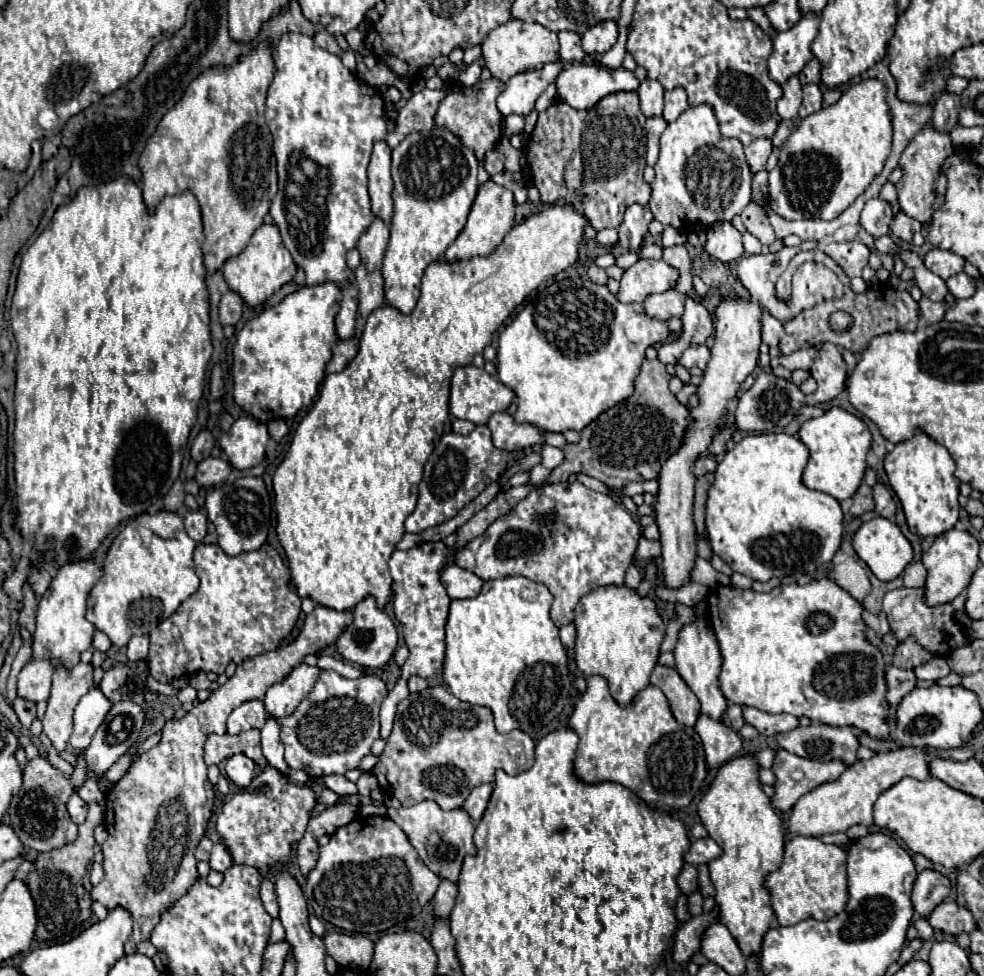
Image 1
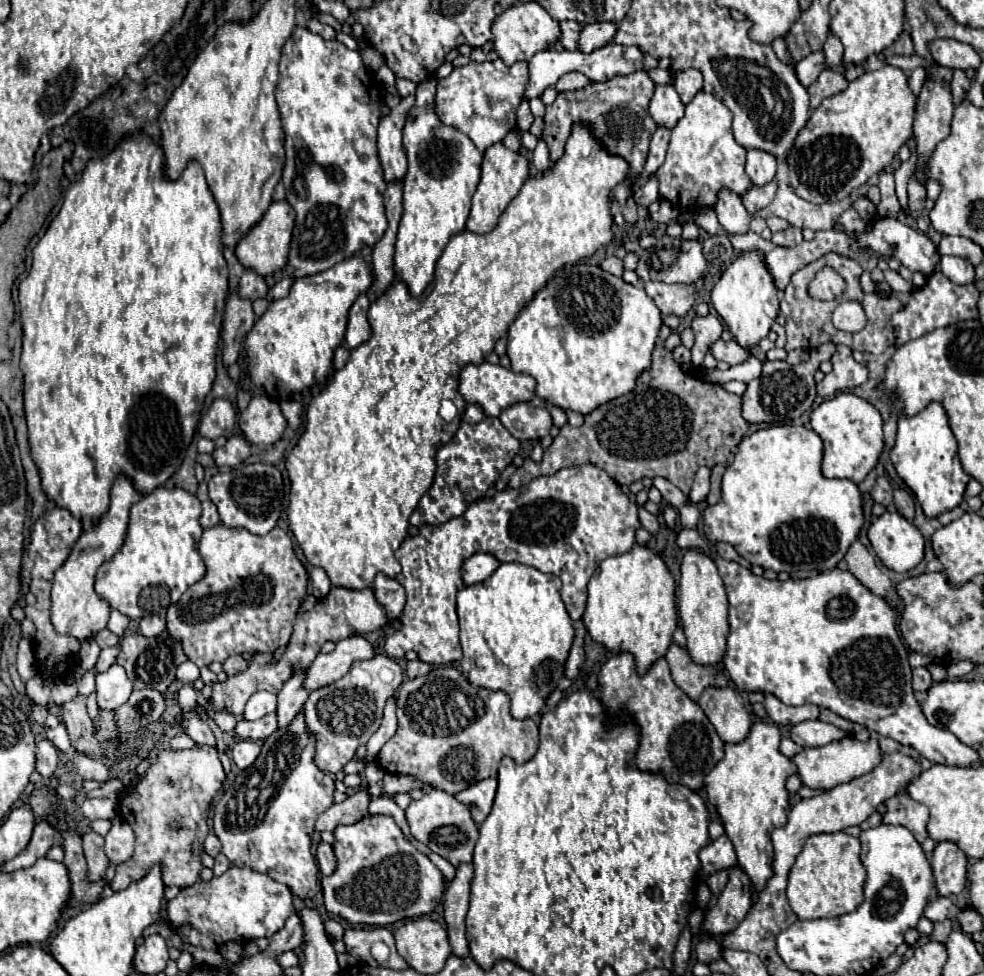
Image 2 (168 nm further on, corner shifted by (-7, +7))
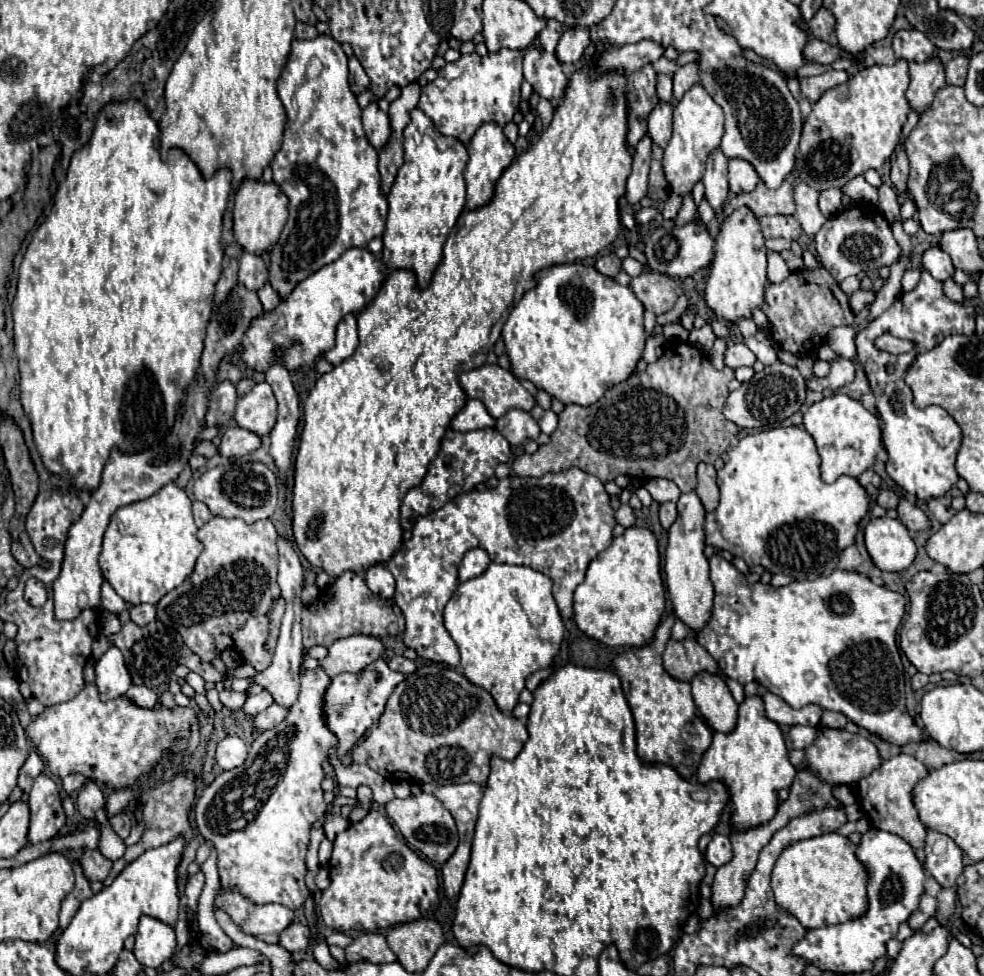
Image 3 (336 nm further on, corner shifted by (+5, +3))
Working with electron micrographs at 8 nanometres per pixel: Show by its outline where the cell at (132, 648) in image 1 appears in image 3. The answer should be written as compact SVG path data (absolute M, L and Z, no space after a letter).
M150 603L134 605L134 607L130 609L130 619L132 619L136 625L148 625L150 621L156 619L156 605L150 605Z

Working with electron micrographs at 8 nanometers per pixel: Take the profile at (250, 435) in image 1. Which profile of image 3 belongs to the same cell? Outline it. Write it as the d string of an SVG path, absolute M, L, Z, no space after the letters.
M258 383L250 393L238 399L234 421L260 437L270 433L276 423L276 399L268 383Z

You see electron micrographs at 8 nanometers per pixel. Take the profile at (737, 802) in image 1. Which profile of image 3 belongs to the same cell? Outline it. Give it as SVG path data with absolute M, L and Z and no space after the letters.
M746 695L738 705L738 723L730 733L714 733L712 745L698 767L698 781L720 779L730 789L732 827L738 831L768 823L778 809L778 789L788 787L796 775L790 763L782 729L764 713L764 701L758 695Z

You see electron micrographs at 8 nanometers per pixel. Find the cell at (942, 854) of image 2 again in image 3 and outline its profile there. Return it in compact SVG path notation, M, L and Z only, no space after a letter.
M928 829L926 839L926 863L924 867L936 877L942 887L954 887L962 875L962 849L946 835Z

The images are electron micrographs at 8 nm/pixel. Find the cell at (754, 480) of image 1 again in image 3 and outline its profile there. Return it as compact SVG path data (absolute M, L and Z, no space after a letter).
M796 425L776 427L776 429L760 431L760 433L754 433L754 435L746 435L744 439L740 439L730 449L728 461L724 463L724 467L718 471L718 487L720 487L720 505L718 505L718 509L714 513L706 515L706 523L704 523L704 527L706 527L706 543L714 545L714 547L720 547L724 551L730 551L732 555L744 559L748 565L762 565L770 573L784 573L784 575L790 575L794 579L816 579L820 575L830 575L838 565L840 553L854 543L858 527L860 527L860 521L866 517L868 505L870 505L870 497L868 497L866 489L858 483L856 477L842 475L840 479L836 479L830 485L822 481L822 477L820 477L820 455L816 451L816 443L814 443L812 435L804 427L796 427Z

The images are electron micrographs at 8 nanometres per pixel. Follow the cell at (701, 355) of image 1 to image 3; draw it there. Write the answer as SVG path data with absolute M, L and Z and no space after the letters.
M734 343L726 349L726 365L732 367L732 369L738 369L742 365L748 365L752 367L756 363L756 355L744 345L744 343Z

